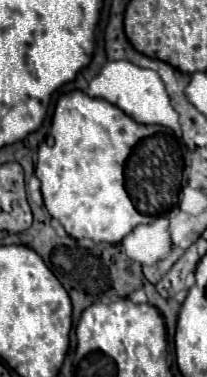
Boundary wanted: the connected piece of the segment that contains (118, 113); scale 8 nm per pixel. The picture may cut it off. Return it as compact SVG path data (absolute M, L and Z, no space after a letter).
M71 91L57 101L49 137L39 145L37 163L35 163L35 177L41 181L41 195L43 205L53 219L57 219L63 229L75 239L91 239L97 243L121 243L121 237L135 229L141 223L151 223L149 215L141 215L123 185L123 163L121 157L135 147L135 143L143 137L153 135L155 129L151 125L135 123L127 113L119 107L111 105L105 99L93 99L83 91Z

